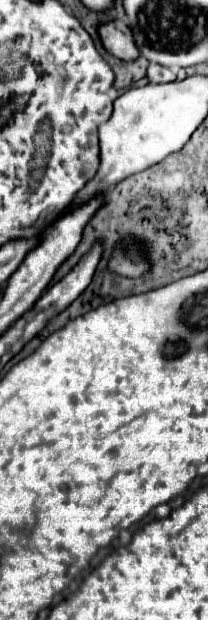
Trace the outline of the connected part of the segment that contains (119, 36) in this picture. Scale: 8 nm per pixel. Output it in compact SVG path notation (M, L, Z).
M121 20L99 26L99 32L101 32L101 42L109 54L127 62L139 58L139 48L133 40L133 32Z

